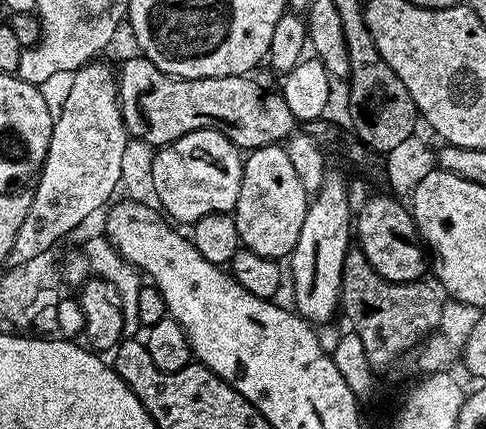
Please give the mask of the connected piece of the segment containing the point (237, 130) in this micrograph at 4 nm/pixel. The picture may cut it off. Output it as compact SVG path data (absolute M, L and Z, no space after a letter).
M135 55L118 68L116 81L120 113L129 137L161 148L194 130L213 128L236 148L249 152L264 145L283 143L297 131L298 121L290 114L283 95L263 88L251 75L183 80L158 70L144 55Z

